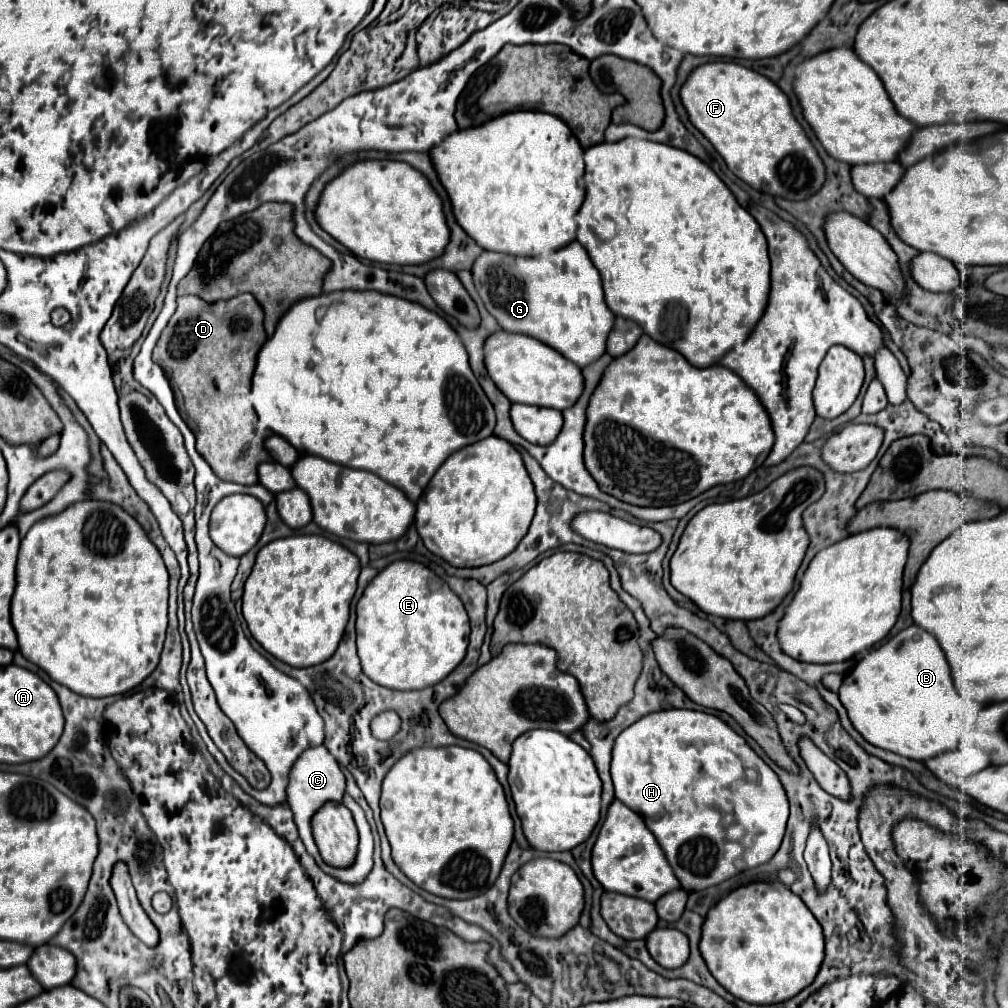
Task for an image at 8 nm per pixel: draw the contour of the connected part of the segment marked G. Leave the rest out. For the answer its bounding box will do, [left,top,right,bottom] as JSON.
[471,240,613,368]

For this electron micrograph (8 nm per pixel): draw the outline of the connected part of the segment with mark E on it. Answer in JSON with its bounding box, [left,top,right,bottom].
[357,560,469,690]

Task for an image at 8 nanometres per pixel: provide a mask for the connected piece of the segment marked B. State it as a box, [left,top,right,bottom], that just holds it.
[839,624,963,762]

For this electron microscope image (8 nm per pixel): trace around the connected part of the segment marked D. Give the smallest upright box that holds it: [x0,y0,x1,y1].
[153,294,273,484]

